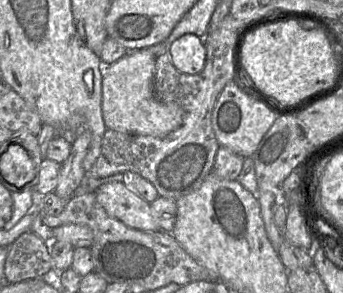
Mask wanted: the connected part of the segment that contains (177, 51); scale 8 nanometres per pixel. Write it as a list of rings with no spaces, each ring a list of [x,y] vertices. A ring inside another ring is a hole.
[[[185,34],[176,39],[169,48],[172,62],[181,73],[195,75],[206,64],[204,39],[195,34]]]

